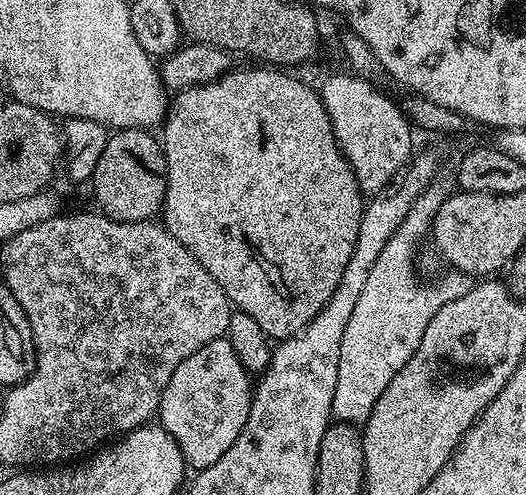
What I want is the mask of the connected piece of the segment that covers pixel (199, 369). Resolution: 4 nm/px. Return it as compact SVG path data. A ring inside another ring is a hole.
M228 338L207 342L191 358L183 358L163 390L159 409L159 424L179 446L186 465L200 470L215 466L247 426L247 414L253 401L251 374L243 366L239 354Z

